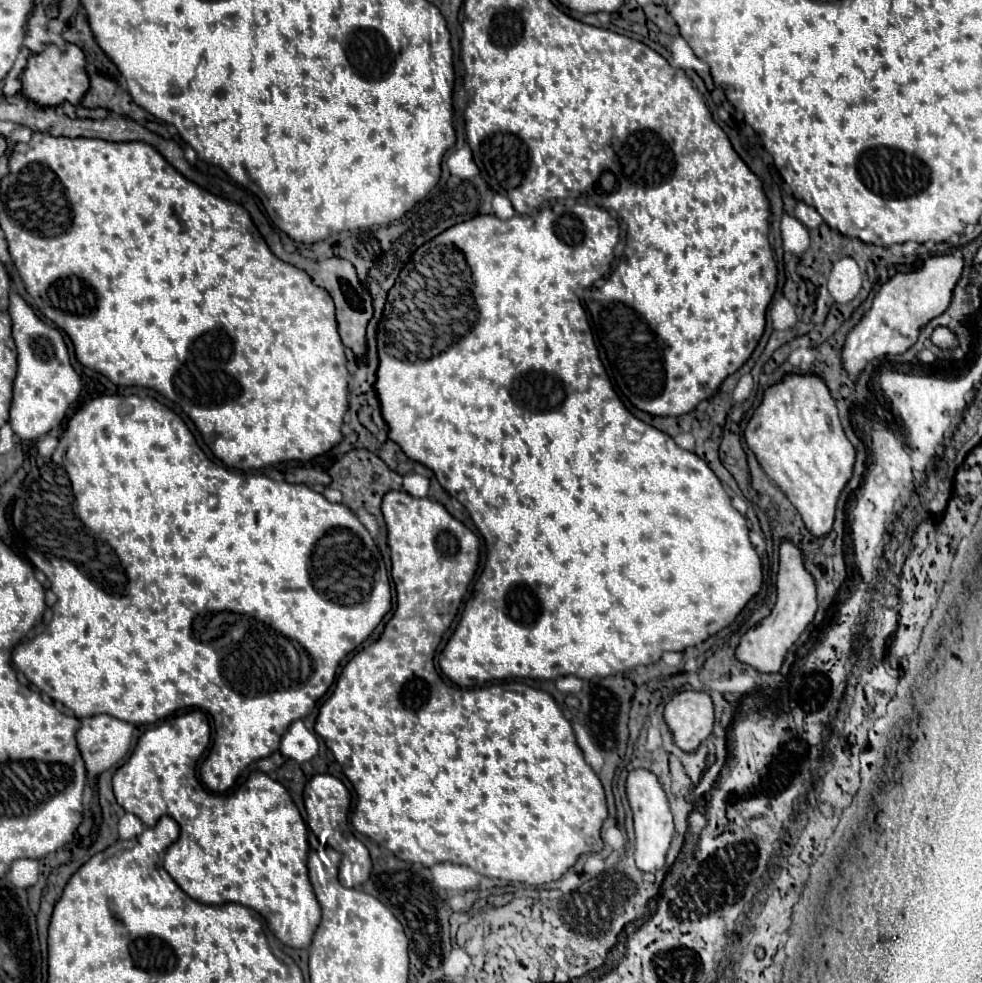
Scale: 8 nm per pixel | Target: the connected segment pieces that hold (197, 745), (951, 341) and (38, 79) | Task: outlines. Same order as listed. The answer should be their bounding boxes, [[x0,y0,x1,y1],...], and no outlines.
[[113,711,321,947],[931,325,959,349],[21,43,89,107]]

